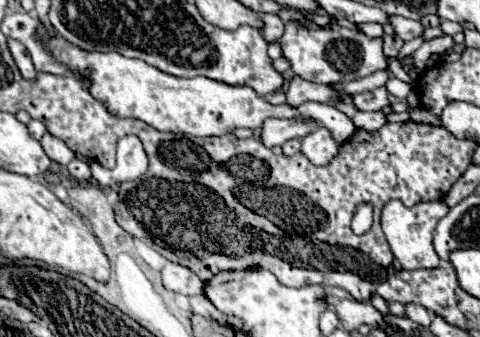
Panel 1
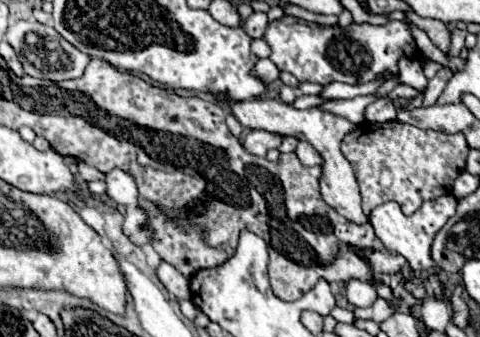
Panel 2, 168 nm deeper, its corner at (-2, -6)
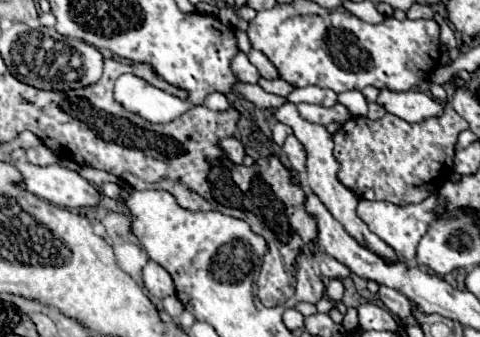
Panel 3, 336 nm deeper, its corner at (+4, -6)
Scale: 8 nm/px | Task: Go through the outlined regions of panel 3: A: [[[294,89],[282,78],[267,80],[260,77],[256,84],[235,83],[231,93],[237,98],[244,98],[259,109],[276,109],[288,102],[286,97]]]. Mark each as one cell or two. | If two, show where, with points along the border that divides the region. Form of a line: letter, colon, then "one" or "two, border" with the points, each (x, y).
A: two, border (258, 82), (267, 92), (285, 97)

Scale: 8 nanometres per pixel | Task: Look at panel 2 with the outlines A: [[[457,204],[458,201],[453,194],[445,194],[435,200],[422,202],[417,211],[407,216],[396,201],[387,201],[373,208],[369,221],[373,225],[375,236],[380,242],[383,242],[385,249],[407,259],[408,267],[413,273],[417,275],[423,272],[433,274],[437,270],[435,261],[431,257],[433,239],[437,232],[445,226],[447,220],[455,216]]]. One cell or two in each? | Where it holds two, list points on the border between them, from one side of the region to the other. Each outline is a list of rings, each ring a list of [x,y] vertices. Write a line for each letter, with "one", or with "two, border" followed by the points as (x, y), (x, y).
A: one

